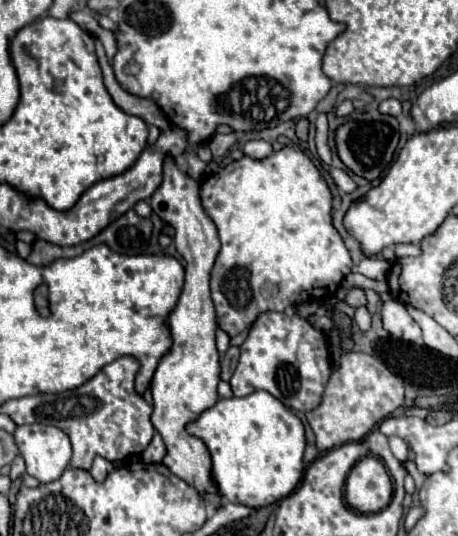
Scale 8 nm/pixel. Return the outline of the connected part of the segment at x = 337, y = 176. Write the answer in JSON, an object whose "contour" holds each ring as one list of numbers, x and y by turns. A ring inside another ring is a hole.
{"contour":[[331,169,331,177,333,177,333,181,337,183,337,187,343,193,353,193,357,189,357,185,353,183,353,179,343,169]]}

